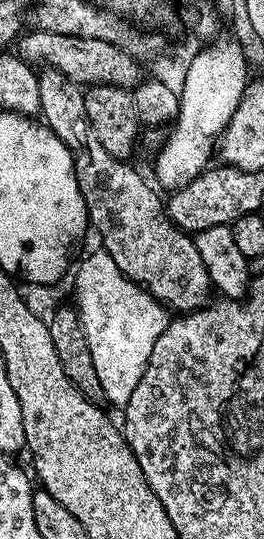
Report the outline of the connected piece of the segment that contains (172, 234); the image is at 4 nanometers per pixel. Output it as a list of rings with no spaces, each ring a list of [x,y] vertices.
[[[53,69],[41,70],[39,76],[38,101],[42,122],[58,136],[66,149],[70,149],[74,161],[74,177],[78,177],[78,189],[82,193],[82,201],[86,201],[88,222],[100,234],[100,239],[104,242],[101,243],[103,250],[114,257],[114,265],[118,265],[118,269],[127,279],[134,280],[139,287],[149,291],[165,308],[173,312],[176,310],[176,313],[187,313],[205,306],[210,299],[208,291],[211,292],[213,286],[206,273],[206,265],[202,265],[202,256],[198,254],[195,238],[189,232],[179,229],[168,218],[165,204],[156,196],[157,188],[151,182],[148,184],[131,167],[131,162],[110,157],[110,153],[106,153],[106,149],[98,145],[94,125],[90,125],[90,117],[86,117],[86,101],[81,84]]]

